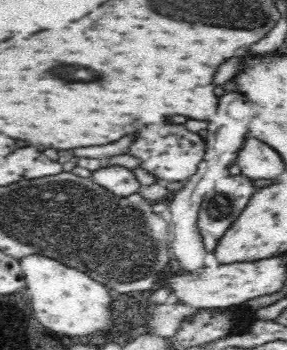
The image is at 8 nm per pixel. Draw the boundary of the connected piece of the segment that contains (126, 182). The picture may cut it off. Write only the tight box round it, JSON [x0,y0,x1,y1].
[92,165,141,197]

